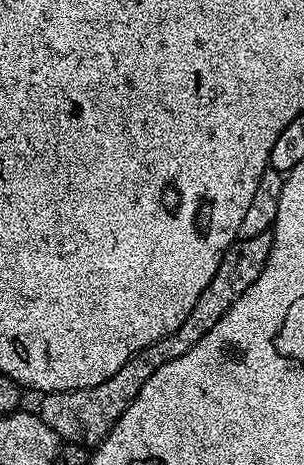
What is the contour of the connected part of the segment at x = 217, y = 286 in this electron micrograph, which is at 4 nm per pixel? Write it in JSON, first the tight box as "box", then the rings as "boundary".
{"box":[39,231,273,449],"boundary":[[[269,231],[259,233],[259,237],[236,239],[223,253],[223,261],[219,269],[215,269],[211,285],[203,289],[203,297],[195,301],[195,309],[191,309],[187,321],[183,321],[183,325],[179,325],[175,333],[147,345],[135,358],[127,361],[127,365],[123,365],[123,369],[119,369],[115,377],[103,381],[103,385],[95,385],[91,389],[48,392],[42,398],[45,400],[39,408],[41,419],[56,433],[58,439],[66,443],[78,443],[90,449],[96,448],[98,443],[109,436],[110,429],[119,421],[119,417],[123,417],[127,405],[135,401],[139,389],[147,385],[151,373],[167,365],[167,361],[183,357],[183,353],[187,353],[191,345],[195,345],[195,341],[199,341],[203,333],[208,333],[214,327],[215,321],[219,321],[219,317],[223,317],[223,313],[227,313],[227,309],[231,309],[231,305],[235,305],[235,301],[239,301],[239,297],[243,297],[243,293],[251,289],[251,285],[255,285],[255,277],[259,277],[259,273],[263,273],[263,265],[267,265],[272,244],[273,236]]]}

